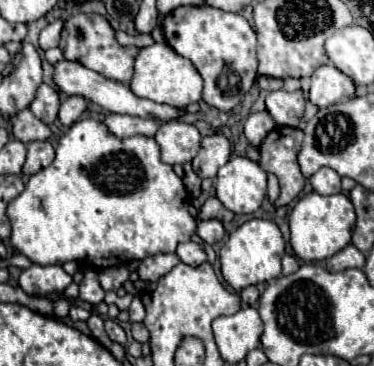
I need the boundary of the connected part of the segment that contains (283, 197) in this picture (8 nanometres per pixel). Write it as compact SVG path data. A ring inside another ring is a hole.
M277 126L267 134L267 138L259 146L261 168L279 178L281 194L275 206L287 206L293 198L299 196L299 192L307 182L297 164L297 152L301 148L301 142L303 130Z

